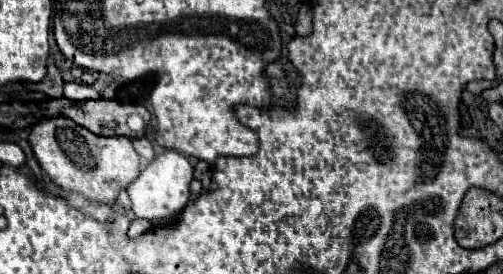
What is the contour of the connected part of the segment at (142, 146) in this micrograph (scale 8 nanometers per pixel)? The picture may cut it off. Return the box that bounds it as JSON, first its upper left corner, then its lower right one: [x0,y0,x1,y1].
[133,136,155,160]

